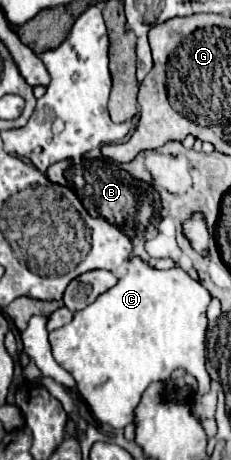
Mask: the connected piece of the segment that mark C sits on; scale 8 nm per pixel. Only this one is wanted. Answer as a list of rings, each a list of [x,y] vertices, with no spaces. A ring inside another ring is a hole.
[[[132,257],[122,273],[120,281],[102,293],[92,305],[74,313],[74,319],[50,333],[54,359],[68,371],[78,383],[78,393],[86,399],[92,413],[100,423],[124,429],[134,421],[134,411],[140,403],[142,393],[150,383],[166,383],[178,367],[188,367],[188,375],[198,381],[202,393],[210,389],[210,375],[206,370],[207,309],[210,293],[194,281],[184,269],[172,267],[158,271],[138,257]]]

